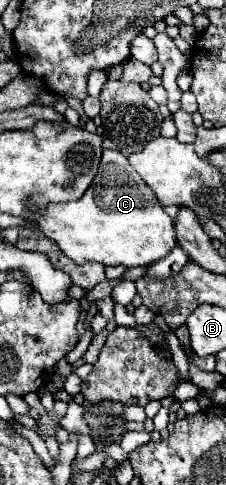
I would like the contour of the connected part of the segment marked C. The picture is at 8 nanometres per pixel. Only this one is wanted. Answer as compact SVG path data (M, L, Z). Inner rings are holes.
M104 150L100 168L96 178L92 180L92 186L86 190L86 194L76 202L66 204L52 204L48 206L46 214L34 222L46 238L52 238L62 252L72 258L74 262L100 262L104 266L146 266L150 262L156 262L160 258L166 258L172 248L176 246L176 234L174 234L174 222L164 212L164 208L156 202L150 186L132 170L128 164L128 158L122 156L116 150Z

